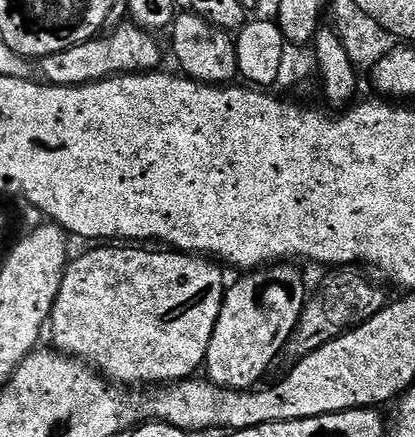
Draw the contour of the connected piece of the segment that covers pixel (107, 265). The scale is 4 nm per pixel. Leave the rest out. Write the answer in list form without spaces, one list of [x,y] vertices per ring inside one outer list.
[[[92,247],[89,253],[84,253],[80,258],[73,260],[64,270],[62,287],[58,291],[58,299],[52,308],[50,318],[50,333],[52,329],[51,344],[59,352],[68,354],[69,357],[83,359],[87,364],[95,367],[109,382],[119,383],[124,387],[163,387],[169,383],[187,381],[193,376],[196,368],[205,364],[210,347],[210,339],[214,335],[214,327],[218,323],[218,315],[222,311],[222,303],[226,292],[225,270],[215,260],[203,255],[189,255],[179,251],[160,251],[164,253],[151,253],[148,247]]]

